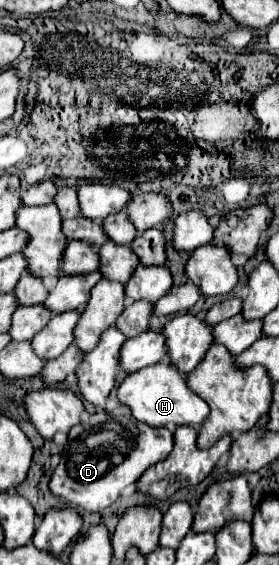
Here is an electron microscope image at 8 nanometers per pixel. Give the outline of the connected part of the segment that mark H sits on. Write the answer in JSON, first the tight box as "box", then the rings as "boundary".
{"box":[116,361,210,427],"boundary":[[[162,361],[150,367],[144,367],[136,373],[130,373],[116,391],[116,397],[122,405],[130,407],[132,417],[140,423],[148,423],[150,427],[178,427],[192,425],[198,427],[210,413],[208,403],[192,393],[184,381],[184,375],[176,371],[170,363]]]}

